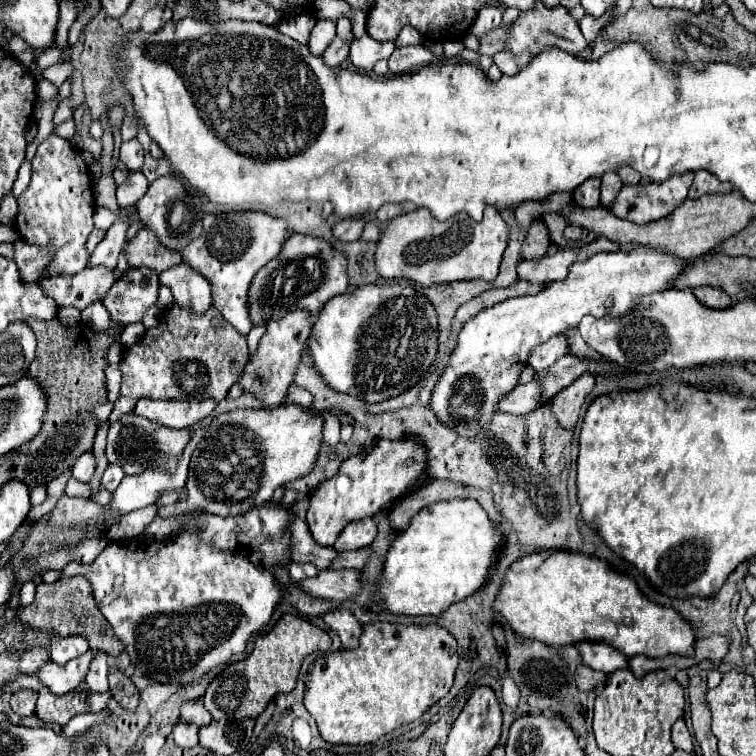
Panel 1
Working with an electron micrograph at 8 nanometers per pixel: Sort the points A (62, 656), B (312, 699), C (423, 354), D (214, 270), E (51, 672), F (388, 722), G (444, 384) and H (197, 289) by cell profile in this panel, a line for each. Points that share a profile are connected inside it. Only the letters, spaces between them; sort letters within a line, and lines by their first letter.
A
B F
C
D
E
G
H

